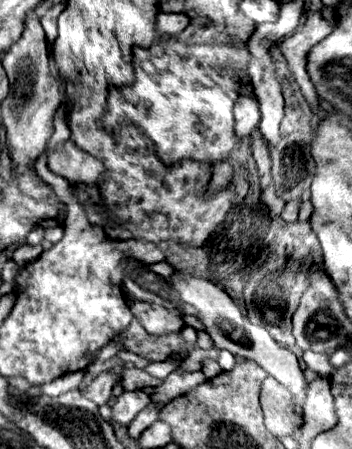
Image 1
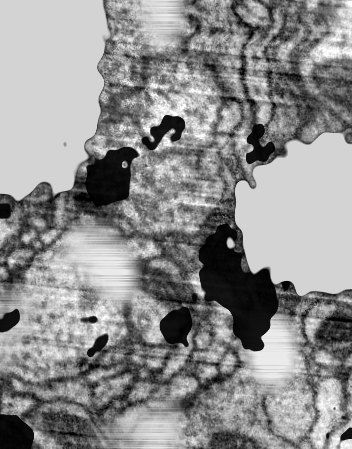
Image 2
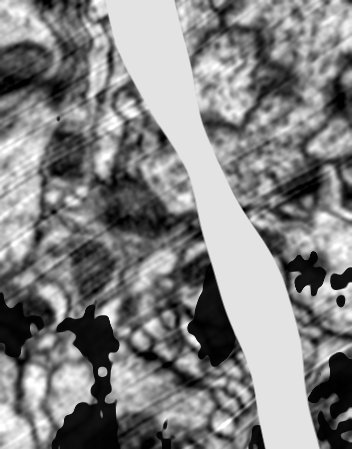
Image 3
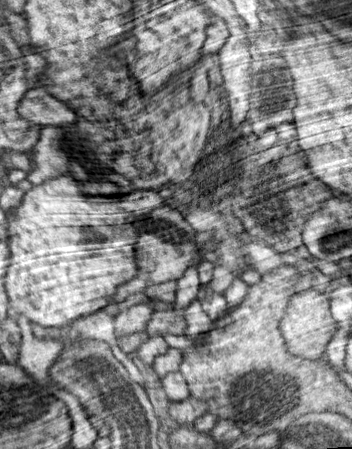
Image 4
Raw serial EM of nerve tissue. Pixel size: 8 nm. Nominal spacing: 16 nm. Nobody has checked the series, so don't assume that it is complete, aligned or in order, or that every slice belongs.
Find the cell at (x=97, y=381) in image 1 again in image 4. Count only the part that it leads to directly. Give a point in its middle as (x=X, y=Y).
(x=134, y=320)

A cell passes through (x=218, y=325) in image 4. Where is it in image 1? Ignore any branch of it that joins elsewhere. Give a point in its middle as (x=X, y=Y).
(x=225, y=425)

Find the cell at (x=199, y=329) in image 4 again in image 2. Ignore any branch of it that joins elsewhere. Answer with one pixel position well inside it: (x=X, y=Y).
(x=184, y=387)

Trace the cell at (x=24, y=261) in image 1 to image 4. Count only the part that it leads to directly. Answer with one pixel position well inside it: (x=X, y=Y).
(x=13, y=196)

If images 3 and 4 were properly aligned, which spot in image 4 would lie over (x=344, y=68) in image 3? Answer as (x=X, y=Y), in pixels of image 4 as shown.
(x=40, y=55)

